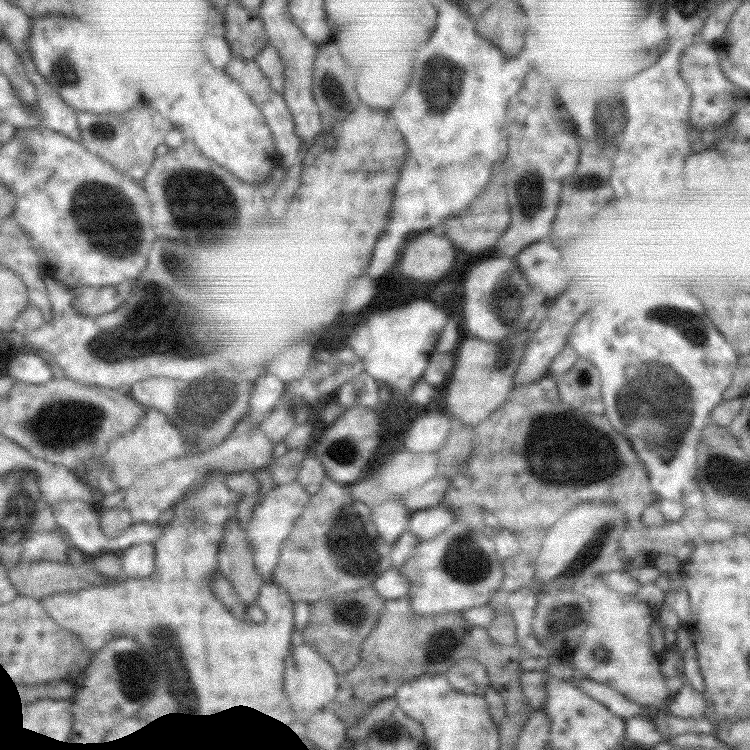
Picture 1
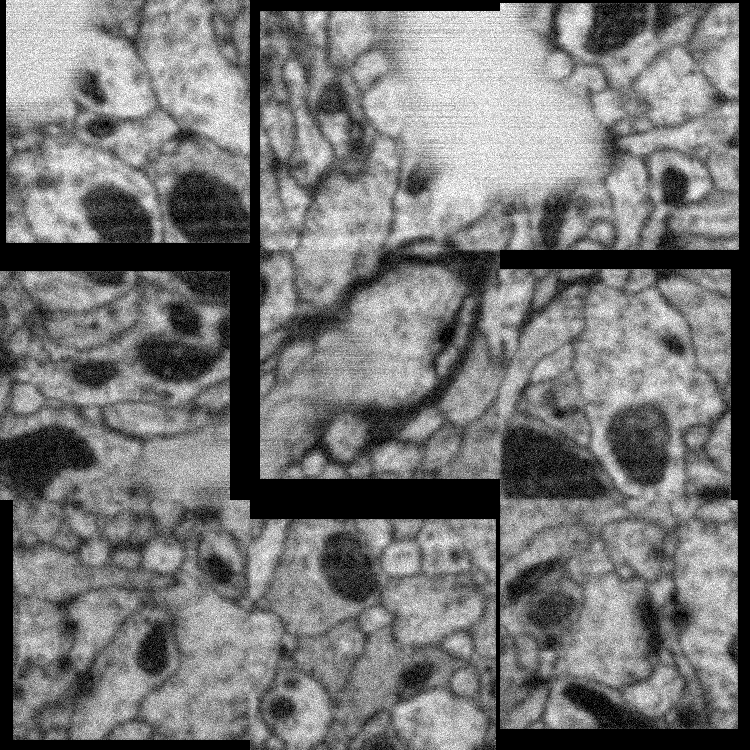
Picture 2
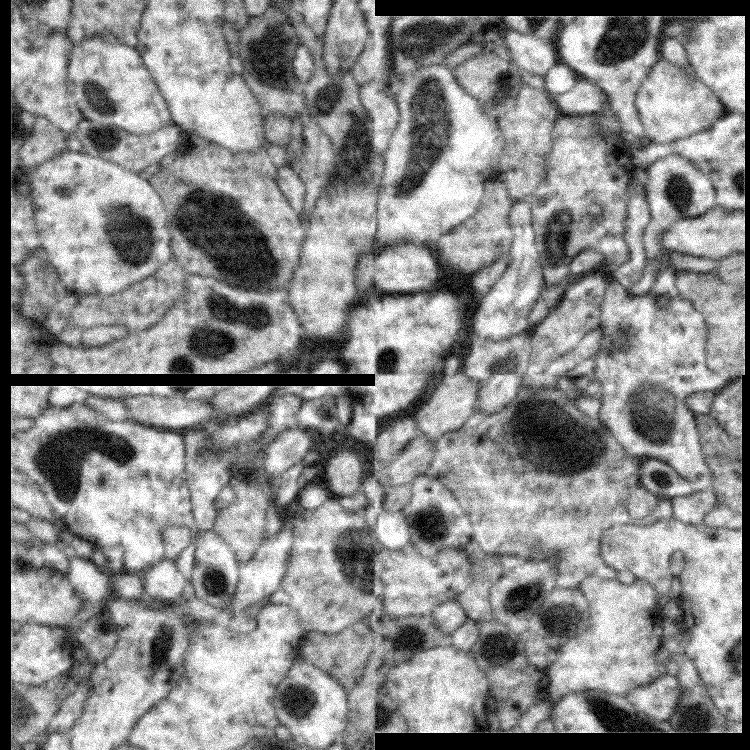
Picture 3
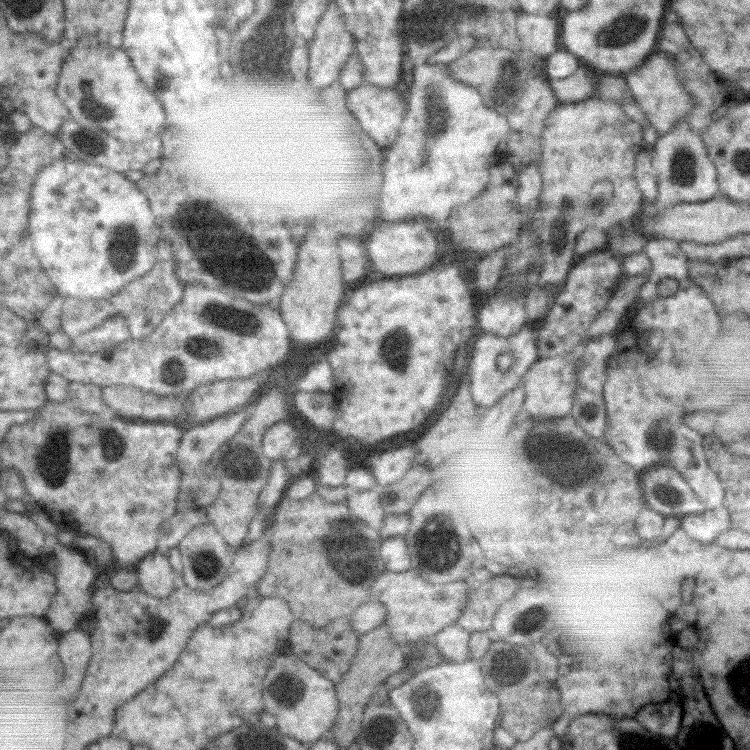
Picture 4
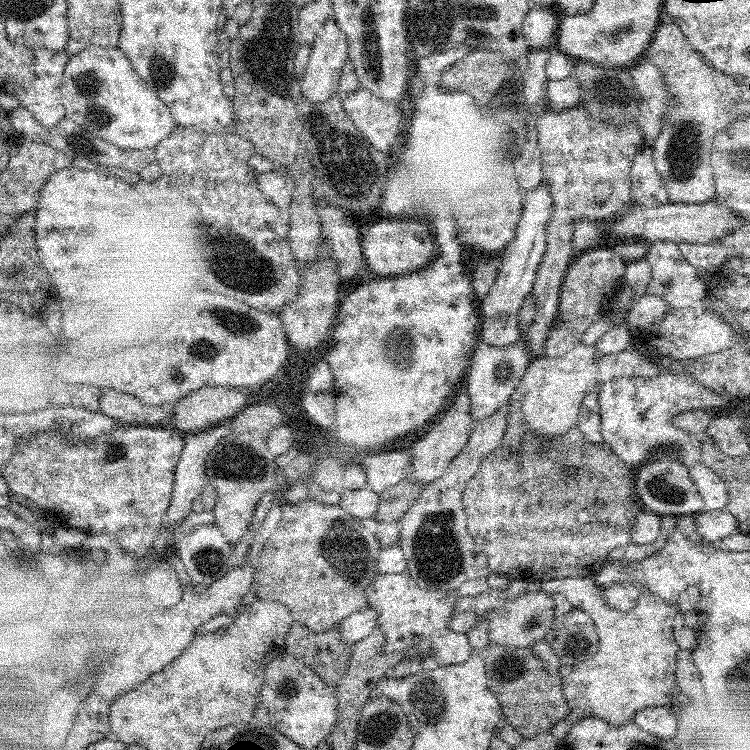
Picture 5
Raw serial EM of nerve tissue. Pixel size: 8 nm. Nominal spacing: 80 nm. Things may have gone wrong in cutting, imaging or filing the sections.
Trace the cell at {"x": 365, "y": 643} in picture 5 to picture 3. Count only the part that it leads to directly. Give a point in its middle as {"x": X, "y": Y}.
{"x": 375, "y": 640}

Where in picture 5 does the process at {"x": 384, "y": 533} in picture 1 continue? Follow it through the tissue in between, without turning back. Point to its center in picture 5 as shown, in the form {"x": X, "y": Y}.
{"x": 362, "y": 504}

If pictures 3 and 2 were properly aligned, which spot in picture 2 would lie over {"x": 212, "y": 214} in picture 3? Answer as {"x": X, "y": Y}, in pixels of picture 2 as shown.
{"x": 206, "y": 207}

